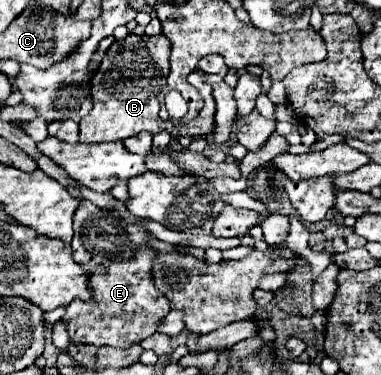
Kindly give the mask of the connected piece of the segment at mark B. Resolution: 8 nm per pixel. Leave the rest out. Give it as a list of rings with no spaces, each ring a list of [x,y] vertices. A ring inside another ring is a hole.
[[[128,34],[124,40],[116,40],[110,50],[106,52],[98,72],[90,80],[90,96],[92,96],[92,110],[80,120],[80,142],[112,142],[112,140],[126,140],[140,132],[168,132],[172,138],[178,136],[198,136],[210,134],[214,122],[214,98],[212,88],[208,86],[206,92],[206,106],[198,114],[196,120],[188,122],[186,126],[178,126],[166,122],[158,116],[158,90],[166,84],[170,72],[170,42],[160,36],[136,36]]]

